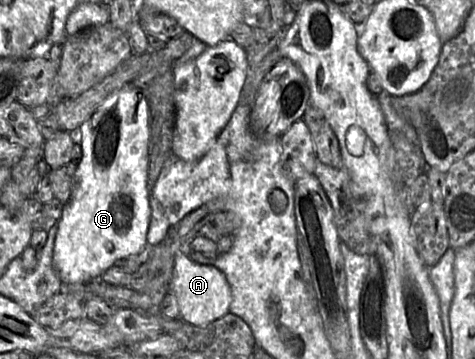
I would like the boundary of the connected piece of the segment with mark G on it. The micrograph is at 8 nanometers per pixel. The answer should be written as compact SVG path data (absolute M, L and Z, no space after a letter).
M130 83L111 93L78 130L71 133L75 143L81 146L82 157L73 176L71 198L64 204L58 220L53 251L53 265L64 285L101 278L117 260L140 253L147 245L151 218L148 188L150 113L143 91Z

